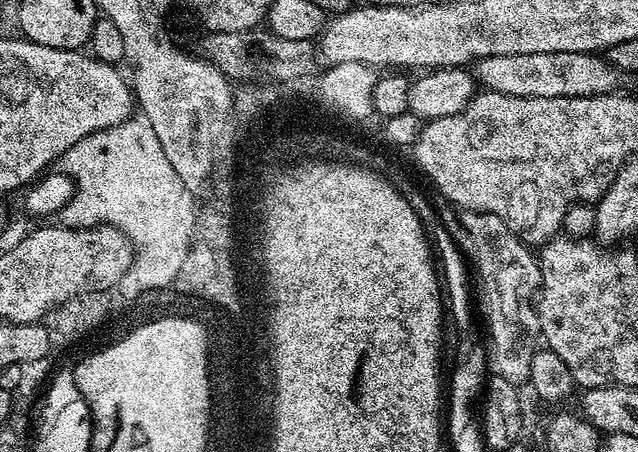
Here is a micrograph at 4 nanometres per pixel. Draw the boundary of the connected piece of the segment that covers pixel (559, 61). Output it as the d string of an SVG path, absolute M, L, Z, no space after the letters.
M595 52L510 54L475 61L474 76L487 91L518 98L570 98L615 93L618 73L603 55Z

